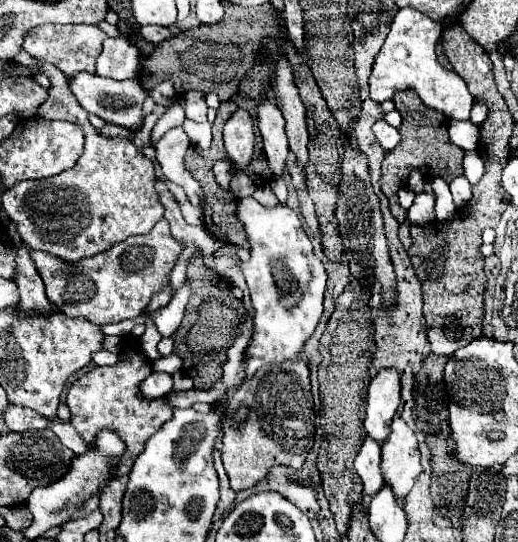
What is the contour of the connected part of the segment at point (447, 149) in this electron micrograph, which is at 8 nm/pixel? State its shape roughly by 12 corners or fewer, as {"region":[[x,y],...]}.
{"region":[[414,90],[392,98],[402,140],[382,162],[382,192],[404,222],[396,192],[410,168],[462,176],[462,150],[448,118],[428,110]]}

